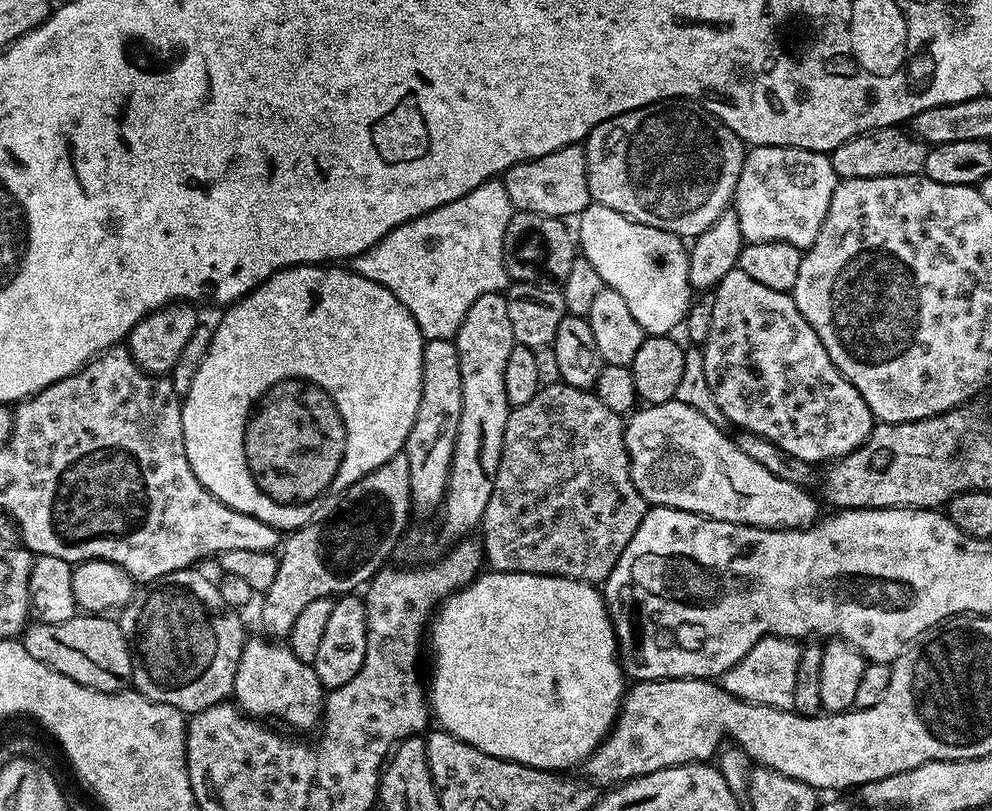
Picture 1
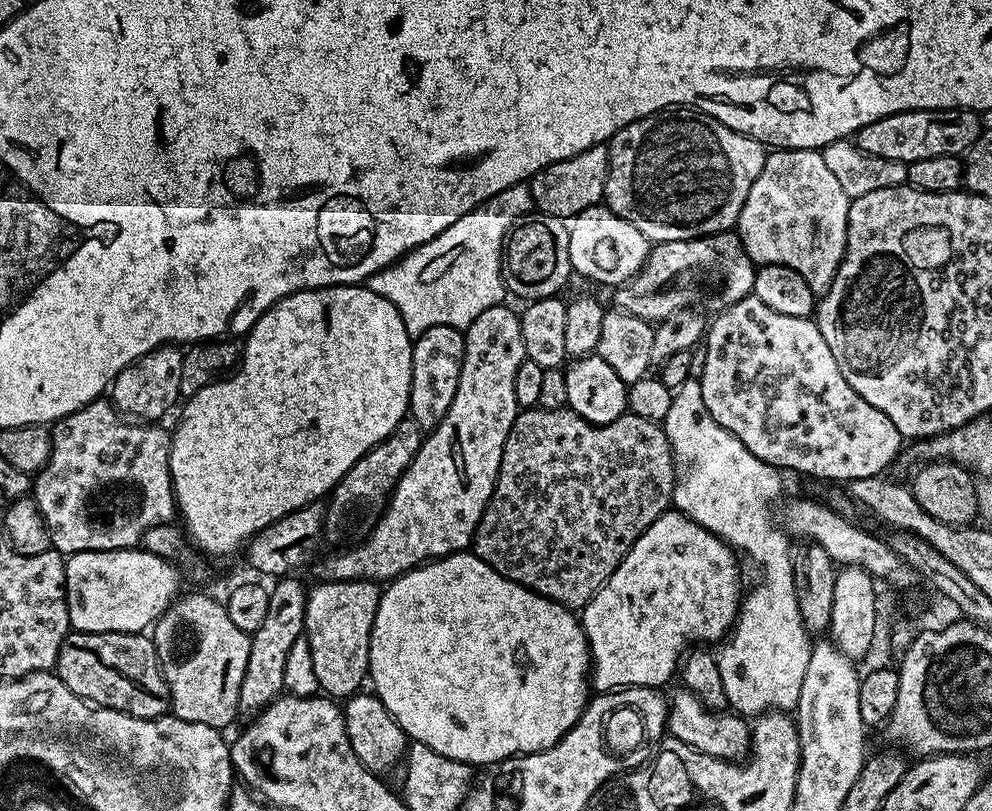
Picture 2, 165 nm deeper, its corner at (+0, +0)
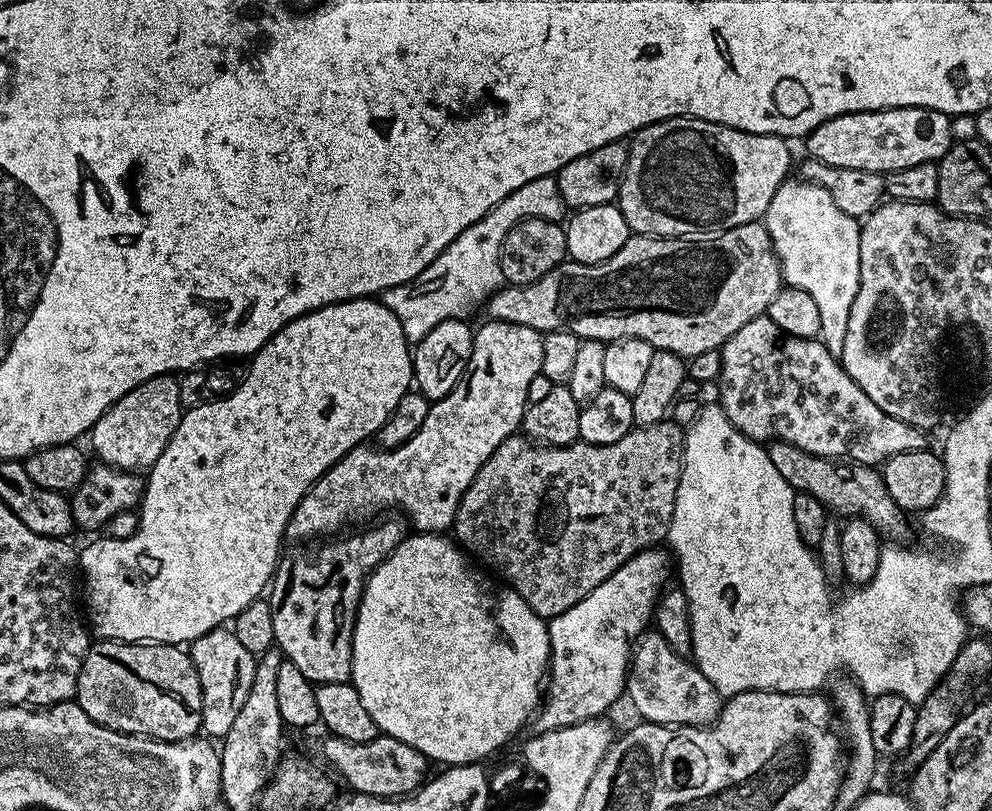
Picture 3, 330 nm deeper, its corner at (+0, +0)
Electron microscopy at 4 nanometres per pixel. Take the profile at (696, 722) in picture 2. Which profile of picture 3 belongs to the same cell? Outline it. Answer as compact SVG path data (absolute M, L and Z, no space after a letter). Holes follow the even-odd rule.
M649 630L636 641L632 653L632 663L628 669L628 682L626 685L627 699L632 699L632 708L637 712L641 721L649 724L666 724L681 728L706 728L713 724L724 709L724 700L714 686L710 686L710 678L702 674L699 668L688 656L680 656L662 638L662 634L655 630Z

